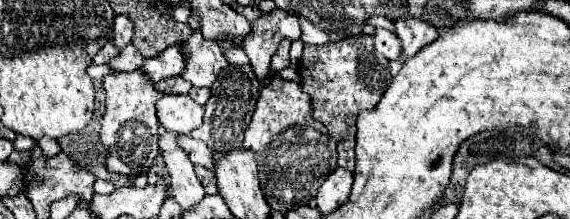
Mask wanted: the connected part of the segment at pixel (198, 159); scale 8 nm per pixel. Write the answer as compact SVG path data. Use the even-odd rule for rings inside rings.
M179 136L177 144L181 144L181 148L189 154L189 160L193 164L201 164L209 170L215 168L215 154L207 148L207 144L201 144L201 140L195 140L191 136Z

